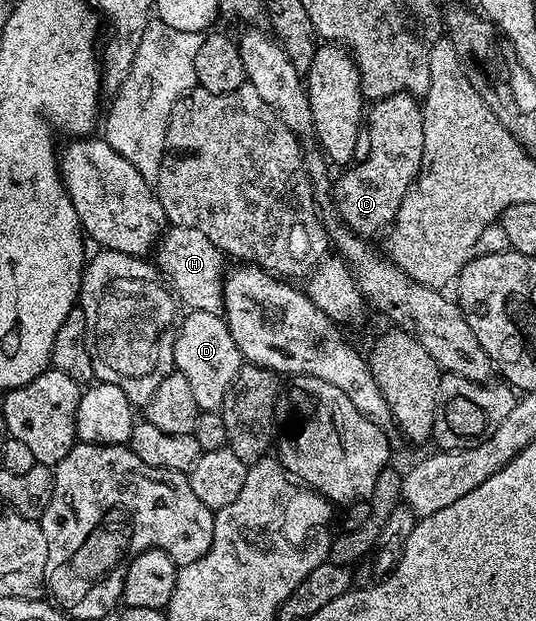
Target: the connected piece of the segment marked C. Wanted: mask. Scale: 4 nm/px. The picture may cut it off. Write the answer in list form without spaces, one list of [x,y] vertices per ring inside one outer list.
[[[396,93],[378,97],[372,105],[367,113],[368,120],[369,117],[373,120],[369,133],[370,153],[365,161],[346,168],[342,172],[346,173],[331,185],[331,203],[337,208],[346,229],[366,239],[388,230],[396,221],[399,207],[416,181],[423,159],[422,102],[409,93]]]

